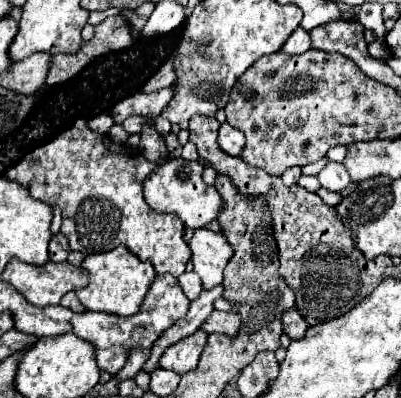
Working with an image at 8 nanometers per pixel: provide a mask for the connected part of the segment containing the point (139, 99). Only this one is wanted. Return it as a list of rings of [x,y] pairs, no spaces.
[[[162,88],[158,92],[152,94],[144,94],[144,92],[136,92],[124,100],[120,100],[118,104],[112,106],[110,114],[114,116],[114,124],[122,124],[128,116],[138,114],[138,116],[150,116],[150,118],[158,118],[162,108],[170,102],[172,98],[172,88]]]

